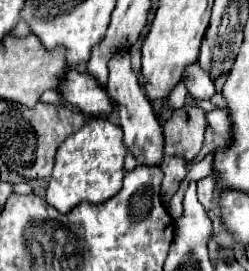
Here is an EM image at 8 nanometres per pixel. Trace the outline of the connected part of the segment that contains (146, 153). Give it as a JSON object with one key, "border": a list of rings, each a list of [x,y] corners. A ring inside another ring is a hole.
{"border":[[[120,48],[108,62],[108,82],[106,88],[110,96],[116,102],[116,110],[120,116],[120,126],[124,130],[124,144],[126,148],[136,156],[140,164],[160,164],[164,156],[164,138],[162,138],[162,126],[158,124],[152,104],[144,94],[144,88],[140,86],[132,66],[130,66],[130,50]]]}

